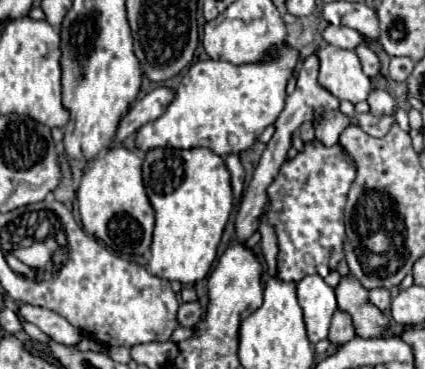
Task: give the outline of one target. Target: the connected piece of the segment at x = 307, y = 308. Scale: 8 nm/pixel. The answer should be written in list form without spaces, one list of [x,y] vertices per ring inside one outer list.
[[[317,274],[305,276],[297,282],[297,300],[303,308],[307,336],[313,344],[325,340],[331,326],[331,316],[337,310],[335,292]]]

